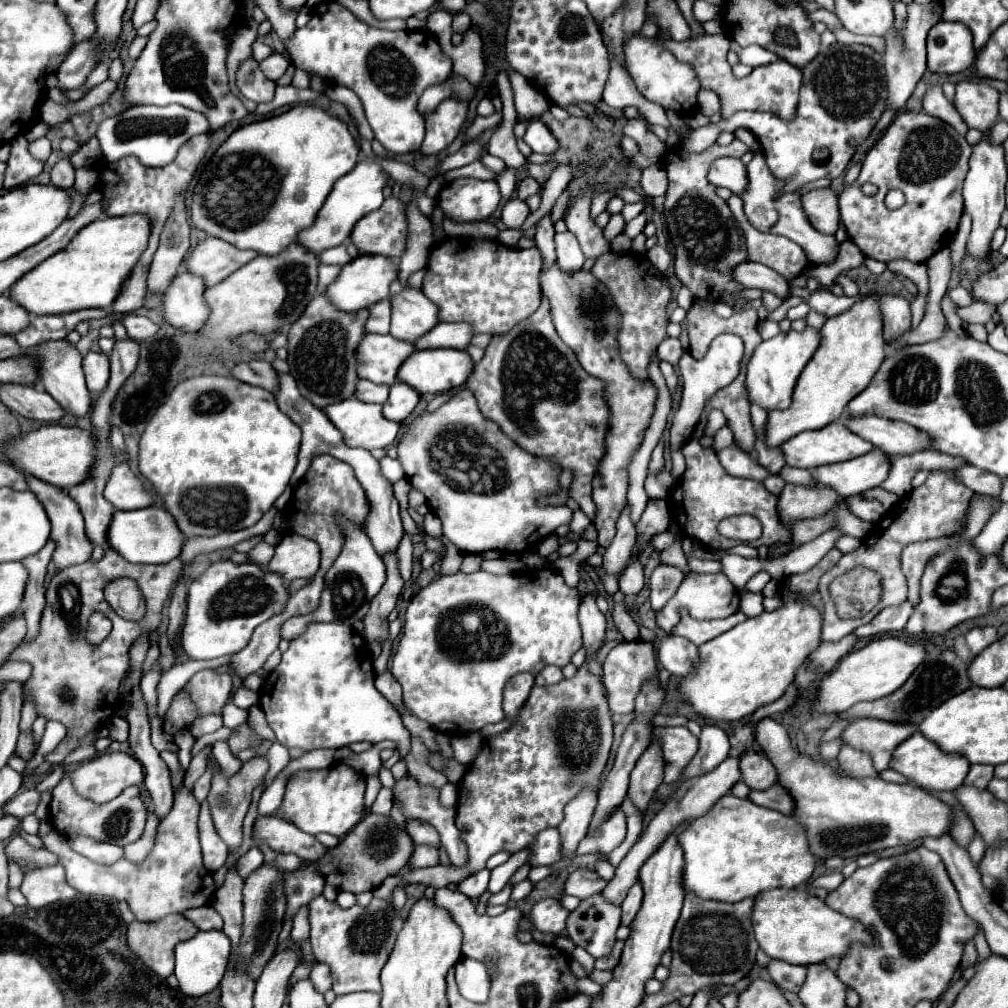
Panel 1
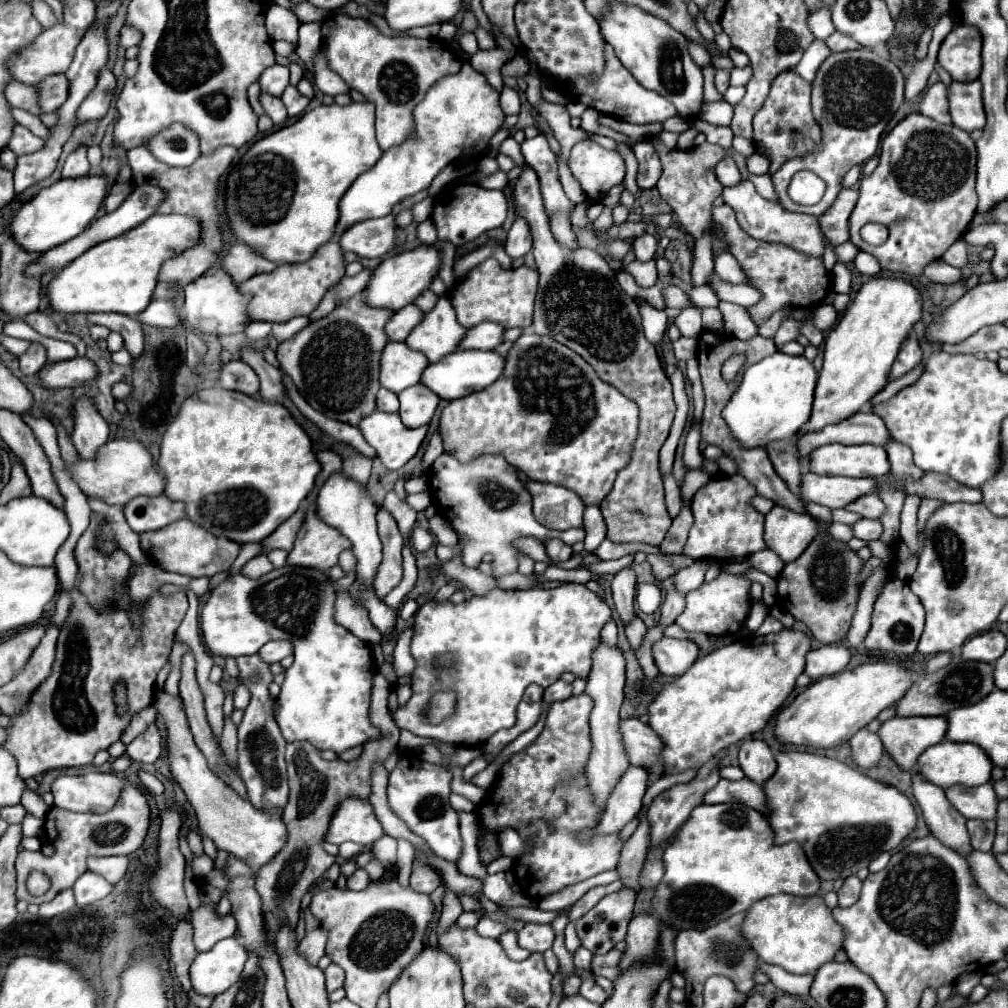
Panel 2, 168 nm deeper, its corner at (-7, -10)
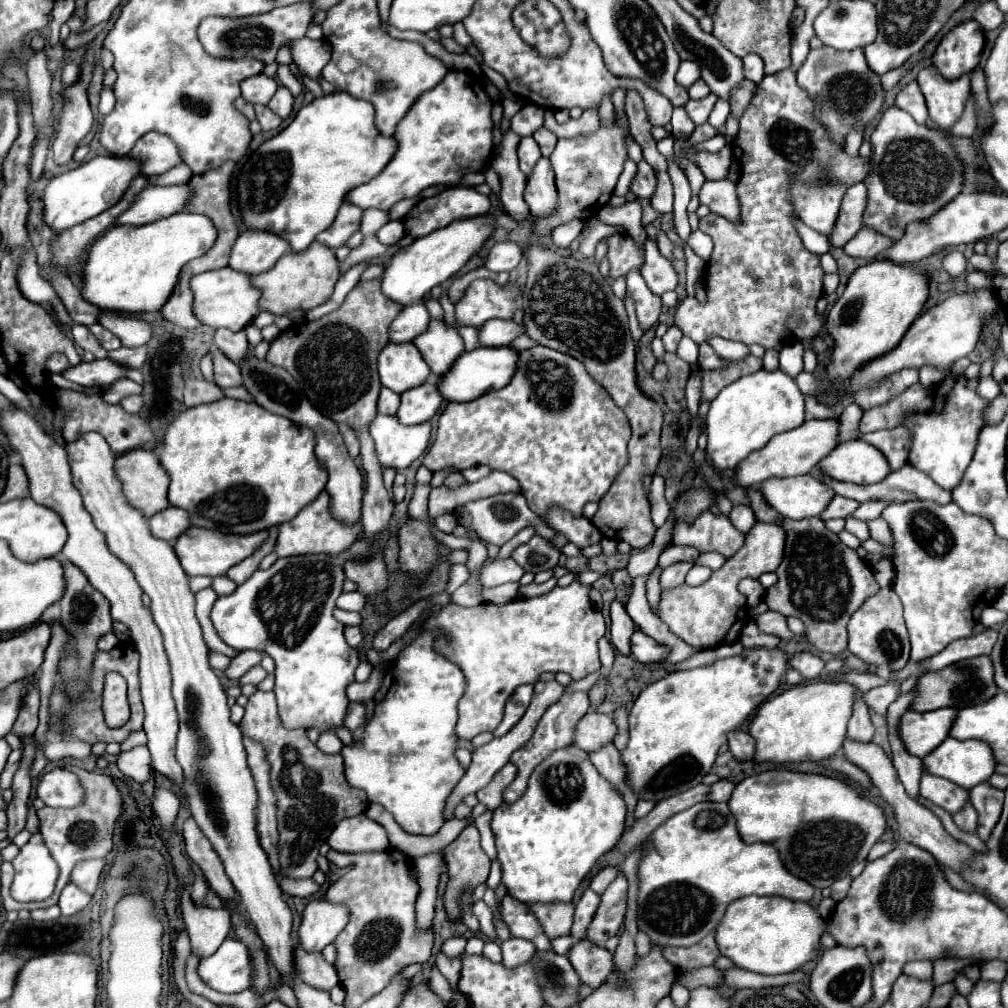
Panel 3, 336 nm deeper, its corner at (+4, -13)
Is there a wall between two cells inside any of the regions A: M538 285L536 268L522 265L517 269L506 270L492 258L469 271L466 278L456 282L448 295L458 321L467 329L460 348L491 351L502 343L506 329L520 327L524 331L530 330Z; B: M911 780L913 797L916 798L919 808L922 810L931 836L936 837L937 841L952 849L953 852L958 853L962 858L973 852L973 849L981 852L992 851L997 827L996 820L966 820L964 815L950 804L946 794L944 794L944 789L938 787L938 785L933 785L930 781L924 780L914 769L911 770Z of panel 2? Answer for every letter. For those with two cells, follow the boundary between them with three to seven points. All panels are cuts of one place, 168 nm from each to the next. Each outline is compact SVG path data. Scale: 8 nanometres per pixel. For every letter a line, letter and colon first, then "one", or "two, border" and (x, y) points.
A: two, border (505, 329), (500, 323), (487, 320), (479, 322), (467, 330)
B: two, border (967, 820), (965, 827), (970, 845), (973, 848)

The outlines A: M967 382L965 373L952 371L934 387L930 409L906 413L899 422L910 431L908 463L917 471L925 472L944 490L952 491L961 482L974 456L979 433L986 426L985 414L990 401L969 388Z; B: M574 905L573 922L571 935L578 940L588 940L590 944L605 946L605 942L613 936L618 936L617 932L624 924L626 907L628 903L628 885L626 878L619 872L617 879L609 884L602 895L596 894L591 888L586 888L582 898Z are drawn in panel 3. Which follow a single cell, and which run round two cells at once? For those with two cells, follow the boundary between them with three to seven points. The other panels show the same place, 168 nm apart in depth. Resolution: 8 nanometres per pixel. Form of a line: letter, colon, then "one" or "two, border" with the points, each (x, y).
A: one
B: two, border (601, 895), (599, 903), (585, 927), (584, 939)

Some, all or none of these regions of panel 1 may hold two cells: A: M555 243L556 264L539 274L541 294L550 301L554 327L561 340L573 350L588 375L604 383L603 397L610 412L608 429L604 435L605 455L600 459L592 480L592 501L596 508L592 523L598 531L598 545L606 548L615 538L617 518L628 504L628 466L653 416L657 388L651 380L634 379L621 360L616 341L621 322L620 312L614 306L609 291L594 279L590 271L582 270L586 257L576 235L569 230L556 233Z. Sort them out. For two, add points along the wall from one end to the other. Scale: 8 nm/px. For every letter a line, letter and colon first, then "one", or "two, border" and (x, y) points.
A: two, border (555, 264), (569, 274), (574, 273), (578, 269), (581, 270)

